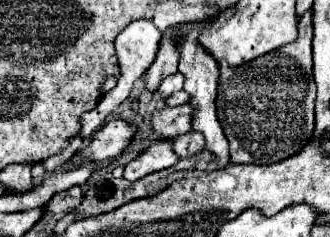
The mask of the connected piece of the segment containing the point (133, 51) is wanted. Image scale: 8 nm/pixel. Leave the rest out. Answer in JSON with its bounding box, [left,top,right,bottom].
[78,20,162,140]

